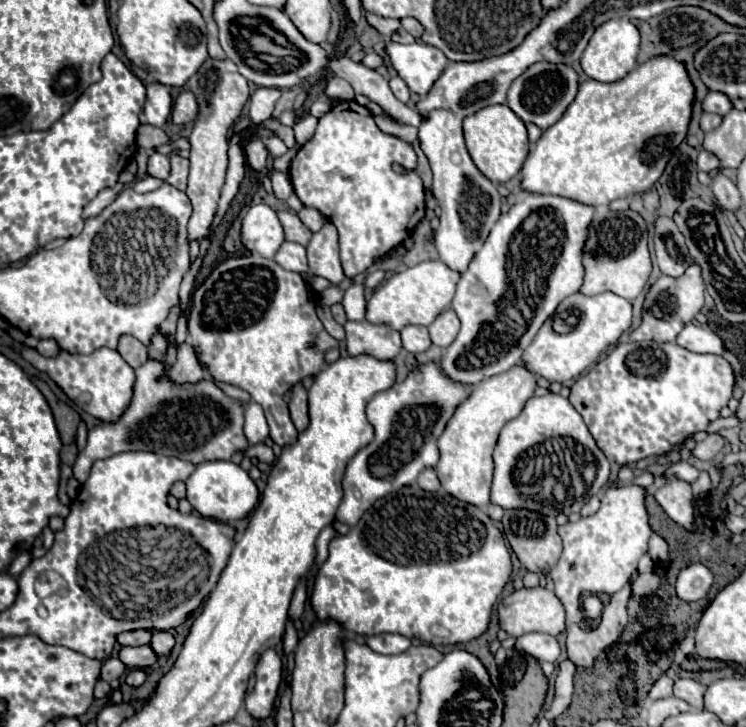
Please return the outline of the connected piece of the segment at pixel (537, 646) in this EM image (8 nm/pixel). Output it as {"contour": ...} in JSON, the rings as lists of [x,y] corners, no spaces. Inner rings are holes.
{"contour":[[[545,633],[521,635],[515,641],[515,649],[535,657],[541,664],[546,678],[552,677],[555,671],[554,663],[557,661],[557,657],[559,657],[559,643],[557,643],[557,639],[553,635],[545,635]]]}

